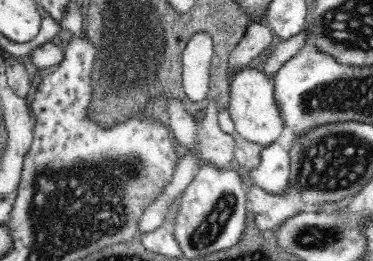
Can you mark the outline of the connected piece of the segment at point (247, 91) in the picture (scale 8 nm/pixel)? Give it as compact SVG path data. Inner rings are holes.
M244 68L234 75L230 84L228 107L240 137L264 147L276 143L287 125L276 98L276 84L272 78L262 71Z

